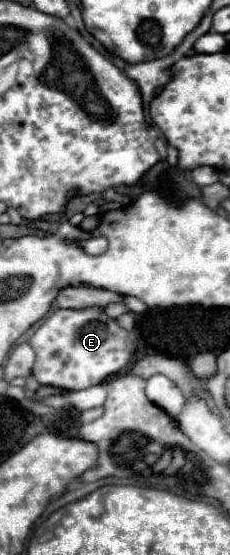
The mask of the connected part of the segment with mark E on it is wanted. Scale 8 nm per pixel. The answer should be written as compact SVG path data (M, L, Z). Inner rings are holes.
M102 307L56 309L34 331L30 345L36 351L36 363L32 369L36 381L40 385L52 385L66 391L88 389L102 383L106 377L122 371L134 355L130 333L110 319Z

